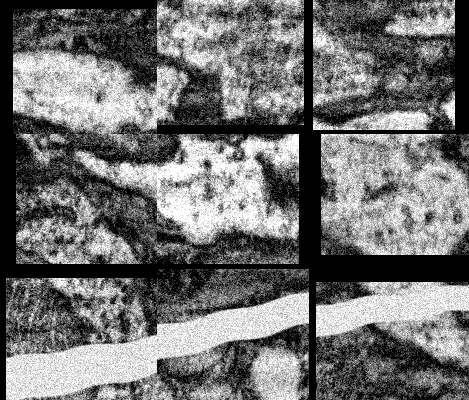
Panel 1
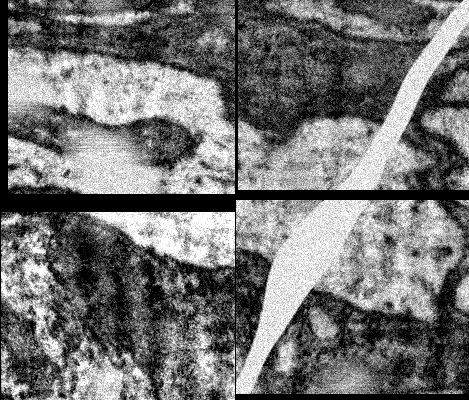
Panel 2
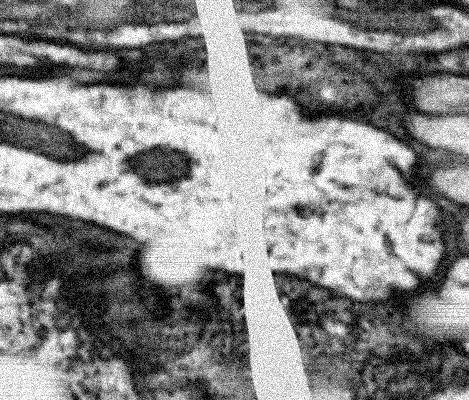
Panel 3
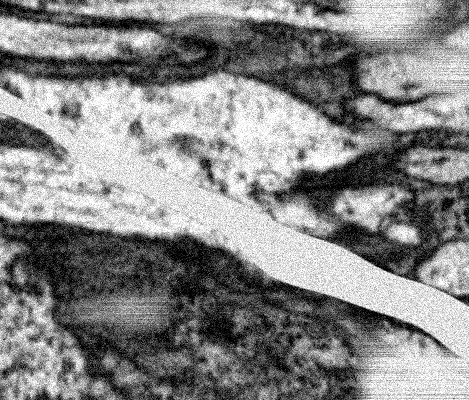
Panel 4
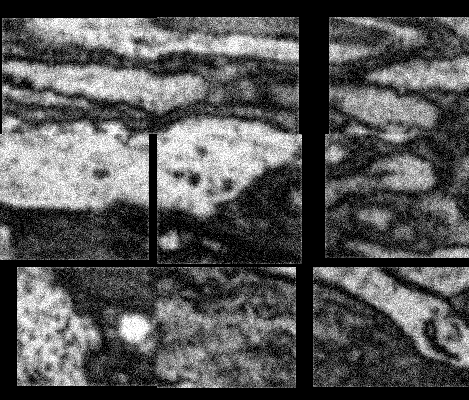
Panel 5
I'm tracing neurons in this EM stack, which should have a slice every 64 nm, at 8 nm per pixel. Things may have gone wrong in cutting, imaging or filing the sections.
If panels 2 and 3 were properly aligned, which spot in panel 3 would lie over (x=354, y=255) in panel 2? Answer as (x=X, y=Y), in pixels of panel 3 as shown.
(x=344, y=248)

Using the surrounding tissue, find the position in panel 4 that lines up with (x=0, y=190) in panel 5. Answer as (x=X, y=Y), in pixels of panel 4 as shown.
(x=5, y=204)

